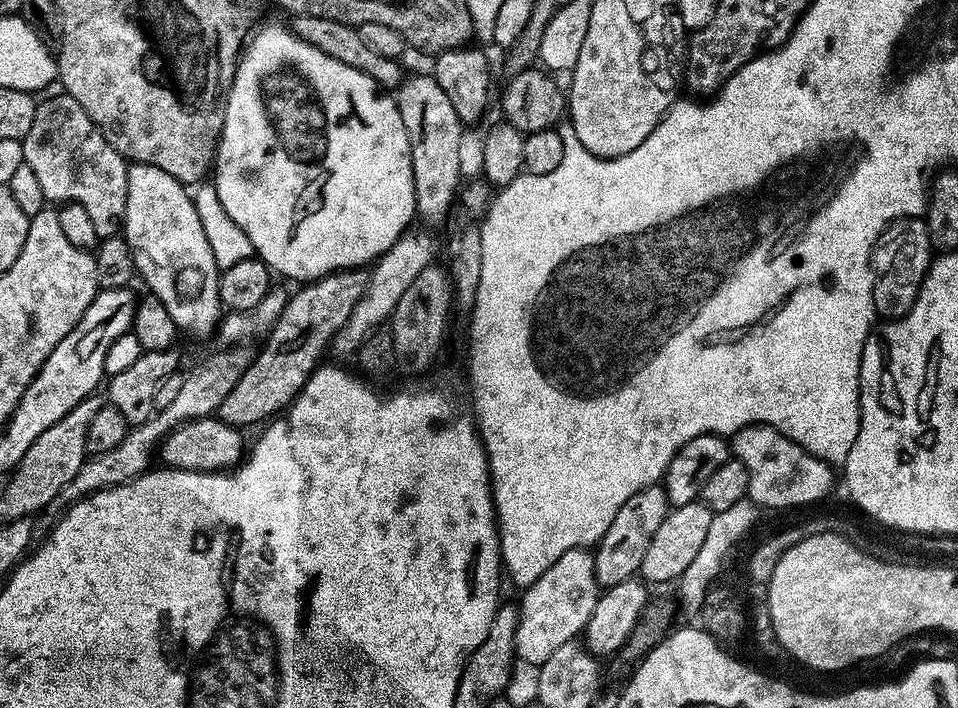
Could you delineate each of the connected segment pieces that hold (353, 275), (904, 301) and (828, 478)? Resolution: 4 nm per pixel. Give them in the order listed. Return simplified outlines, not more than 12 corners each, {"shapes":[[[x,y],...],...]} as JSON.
{"shapes":[[[344,269],[299,287],[218,418],[283,411],[365,292]],[[893,220],[872,248],[874,302],[905,316],[934,259],[928,225]],[[768,424],[731,433],[761,509],[816,504],[830,465]]]}

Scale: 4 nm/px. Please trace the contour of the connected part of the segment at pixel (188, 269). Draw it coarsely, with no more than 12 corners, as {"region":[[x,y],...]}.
{"region":[[129,163],[122,235],[177,329],[211,337],[216,267],[189,189]]}

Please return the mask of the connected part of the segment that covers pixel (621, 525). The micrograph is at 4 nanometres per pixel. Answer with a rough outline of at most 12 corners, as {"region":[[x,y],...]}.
{"region":[[663,487],[643,488],[594,552],[601,589],[632,580],[670,511]]}

